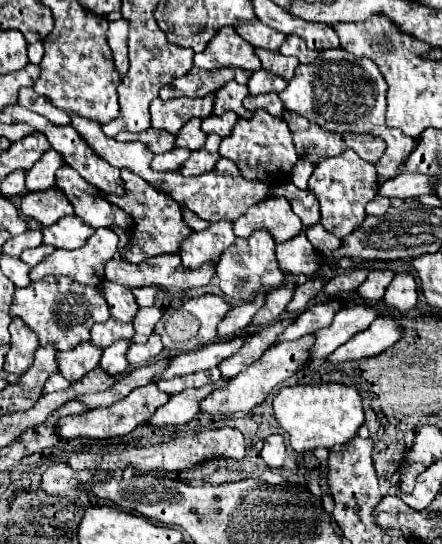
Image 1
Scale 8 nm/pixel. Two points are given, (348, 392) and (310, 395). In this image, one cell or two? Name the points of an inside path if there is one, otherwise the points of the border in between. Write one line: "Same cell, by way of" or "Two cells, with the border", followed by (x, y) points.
Same cell, by way of (329, 395)

